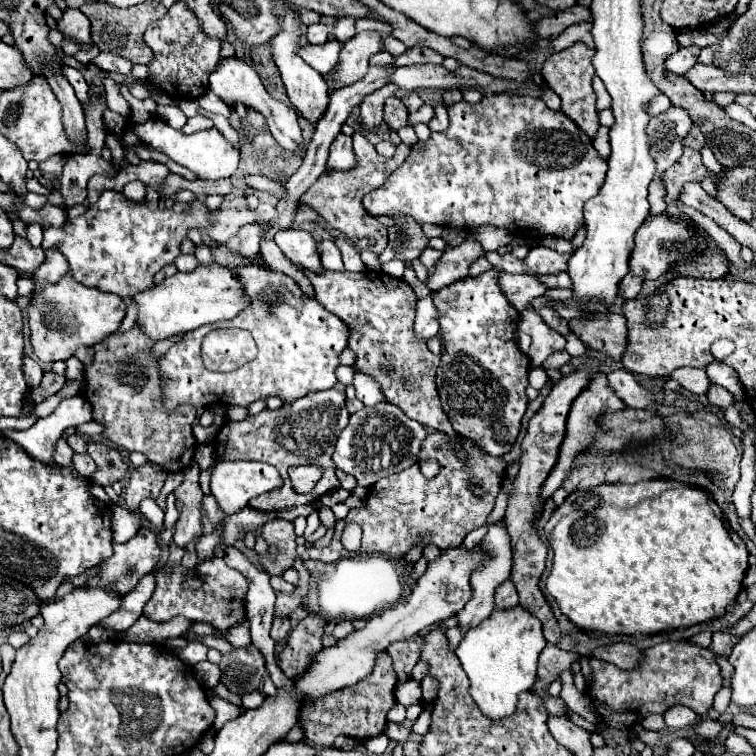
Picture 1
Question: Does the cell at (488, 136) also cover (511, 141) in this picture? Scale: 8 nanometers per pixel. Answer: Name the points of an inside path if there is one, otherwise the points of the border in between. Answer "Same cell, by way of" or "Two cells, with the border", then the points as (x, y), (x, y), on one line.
Same cell, by way of (494, 143)

